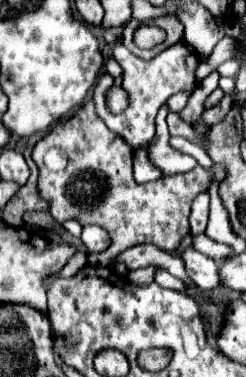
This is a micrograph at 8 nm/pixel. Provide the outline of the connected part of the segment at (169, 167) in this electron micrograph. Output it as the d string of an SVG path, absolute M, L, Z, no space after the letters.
M162 105L155 119L156 133L152 142L146 147L150 154L149 157L166 175L190 171L190 169L194 169L194 165L198 165L198 161L194 157L184 155L184 153L170 147L170 143L168 143L170 133L168 133L166 115L168 115L168 105Z

